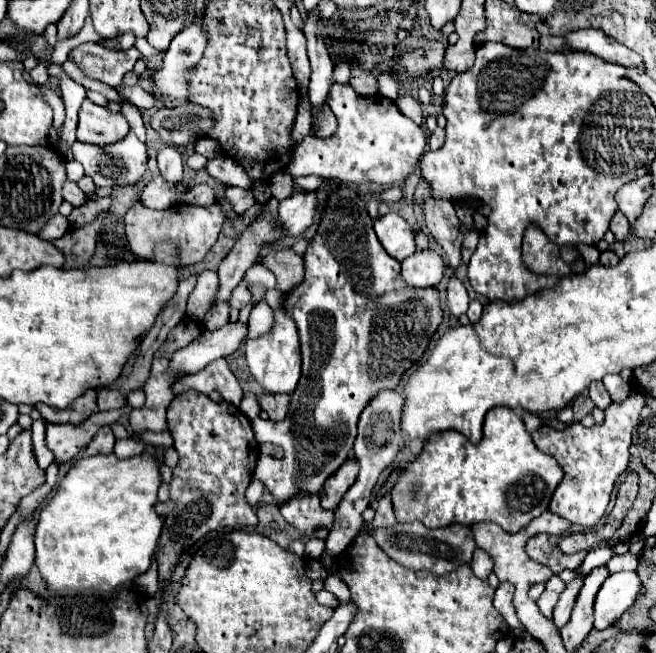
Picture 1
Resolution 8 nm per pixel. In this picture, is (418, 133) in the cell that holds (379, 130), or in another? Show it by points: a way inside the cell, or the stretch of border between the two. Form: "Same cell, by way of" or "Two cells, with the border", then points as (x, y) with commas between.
Same cell, by way of (399, 127)

